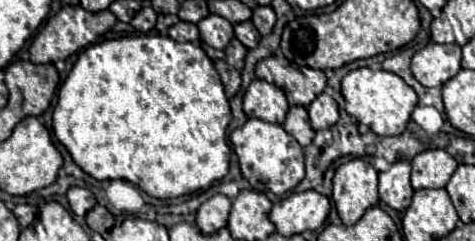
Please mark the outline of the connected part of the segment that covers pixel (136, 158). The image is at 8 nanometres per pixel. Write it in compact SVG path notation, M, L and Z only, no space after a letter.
M138 35L138 37L106 39L106 41L86 47L80 53L78 61L74 63L72 71L68 73L66 81L62 83L62 87L58 91L58 103L56 103L54 115L52 115L52 127L54 127L56 139L70 151L74 163L78 163L82 171L86 171L88 175L92 175L98 181L104 181L104 179L130 181L130 183L138 185L142 191L146 191L148 195L158 197L158 199L172 199L172 197L194 193L198 189L206 189L214 181L222 179L228 173L230 147L226 143L226 129L228 129L230 121L232 121L232 113L230 113L230 105L228 105L226 93L224 93L222 79L220 79L218 71L214 69L214 63L210 61L210 57L204 53L204 49L198 45L192 45L192 43L178 43L164 35Z

